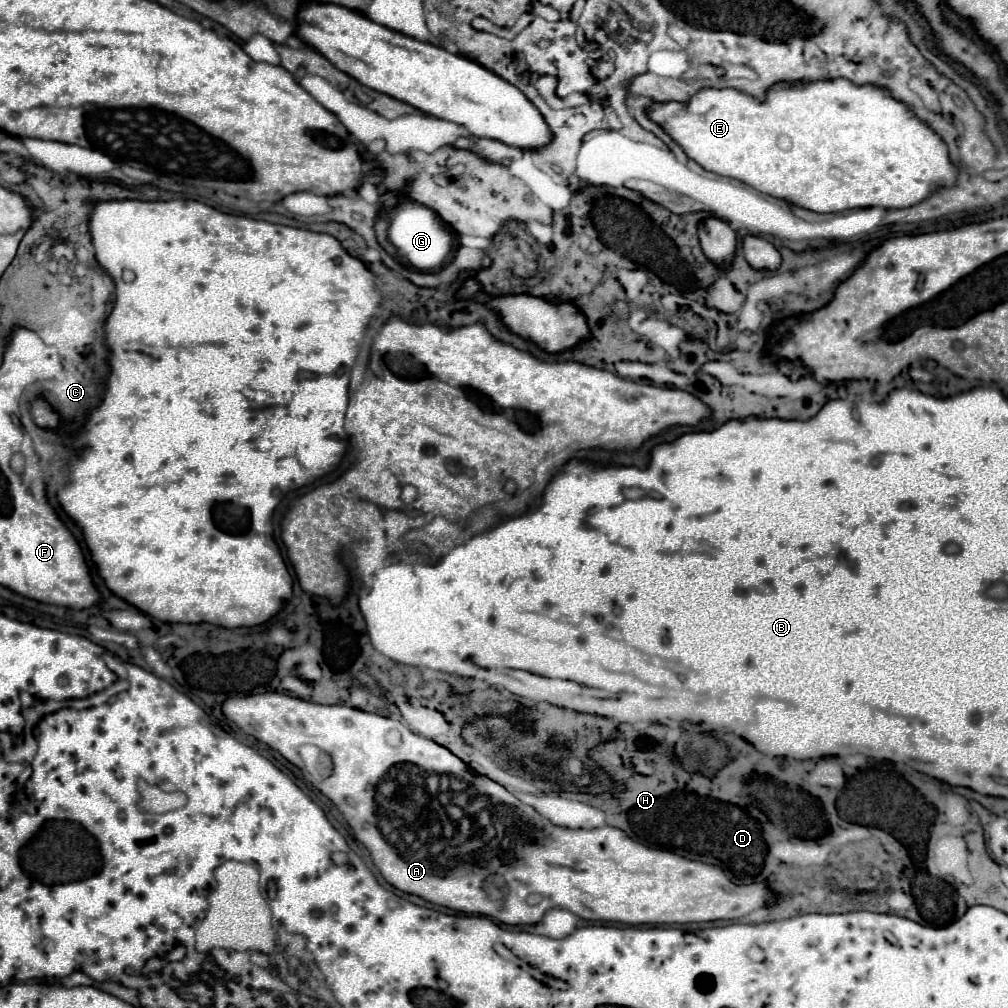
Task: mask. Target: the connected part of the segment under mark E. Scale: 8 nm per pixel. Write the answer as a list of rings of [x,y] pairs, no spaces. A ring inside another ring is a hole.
[[[843,77],[805,81],[805,83],[799,83],[799,81],[779,81],[779,83],[771,85],[765,91],[765,99],[763,101],[757,101],[755,97],[751,97],[751,95],[739,91],[739,89],[733,89],[733,87],[723,87],[723,89],[703,87],[687,103],[679,103],[679,101],[665,101],[665,103],[661,103],[661,101],[653,101],[647,107],[645,113],[647,113],[647,117],[653,123],[661,125],[661,129],[675,143],[679,143],[683,147],[687,157],[693,159],[695,163],[699,163],[705,171],[717,173],[721,177],[731,177],[731,179],[743,181],[743,183],[751,185],[753,189],[757,189],[757,191],[761,191],[765,195],[789,201],[789,203],[793,203],[797,207],[803,207],[803,209],[809,209],[809,211],[815,211],[815,213],[841,213],[841,211],[857,209],[857,207],[885,207],[885,209],[913,207],[913,205],[925,201],[935,189],[939,189],[939,187],[953,187],[955,181],[957,181],[957,175],[959,175],[959,169],[951,163],[947,143],[925,121],[921,121],[907,103],[897,101],[889,93],[889,89],[885,89],[885,87],[877,87],[877,85],[869,85],[869,83],[867,85],[855,85],[855,83],[851,83],[849,79],[843,79]],[[777,139],[791,139],[791,147],[789,149],[781,149],[777,145]]]

